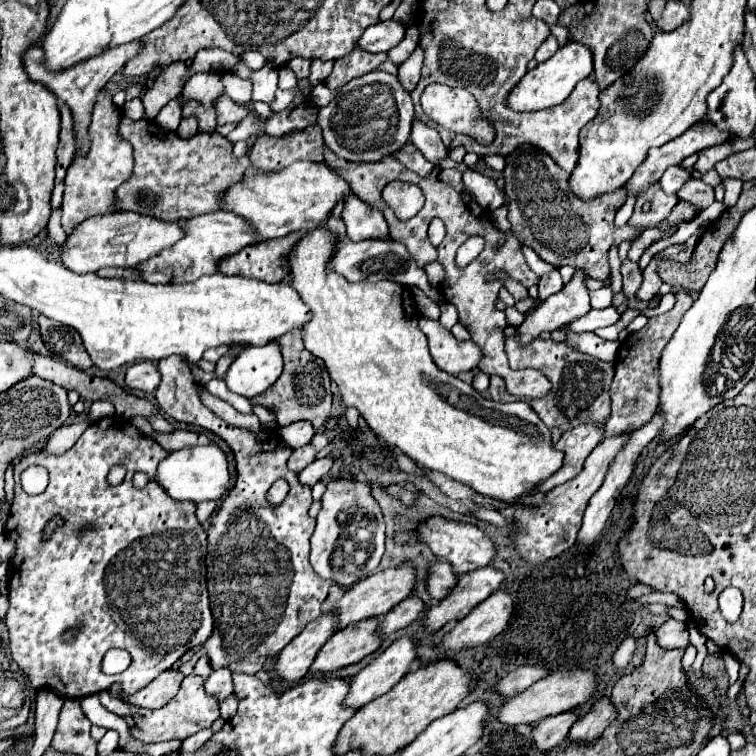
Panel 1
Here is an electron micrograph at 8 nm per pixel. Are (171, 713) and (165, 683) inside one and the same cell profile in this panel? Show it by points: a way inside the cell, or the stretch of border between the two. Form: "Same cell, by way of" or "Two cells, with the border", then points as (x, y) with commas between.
Two cells, with the border (113, 698), (139, 708), (159, 710), (178, 694), (181, 688), (181, 681), (184, 681), (185, 677)

